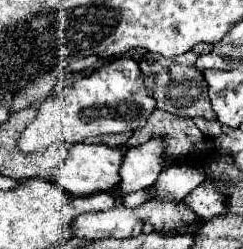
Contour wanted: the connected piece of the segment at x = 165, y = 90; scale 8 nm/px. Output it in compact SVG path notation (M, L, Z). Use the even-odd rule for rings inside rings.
M198 44L194 50L188 50L186 54L180 54L176 58L164 58L160 54L144 54L144 58L140 60L140 70L142 70L146 90L156 100L156 108L176 116L188 116L188 118L204 116L208 120L216 118L216 112L212 110L212 104L208 100L206 80L194 66L198 56L206 54L206 50L208 50L208 44Z

